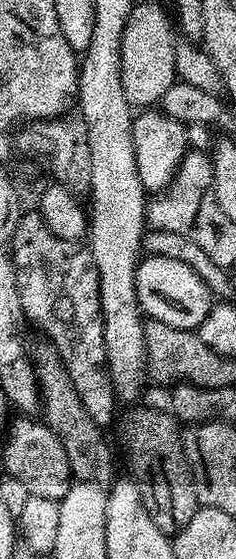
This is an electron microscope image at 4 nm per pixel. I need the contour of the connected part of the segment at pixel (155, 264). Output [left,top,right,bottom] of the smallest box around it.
[136,254,216,330]

